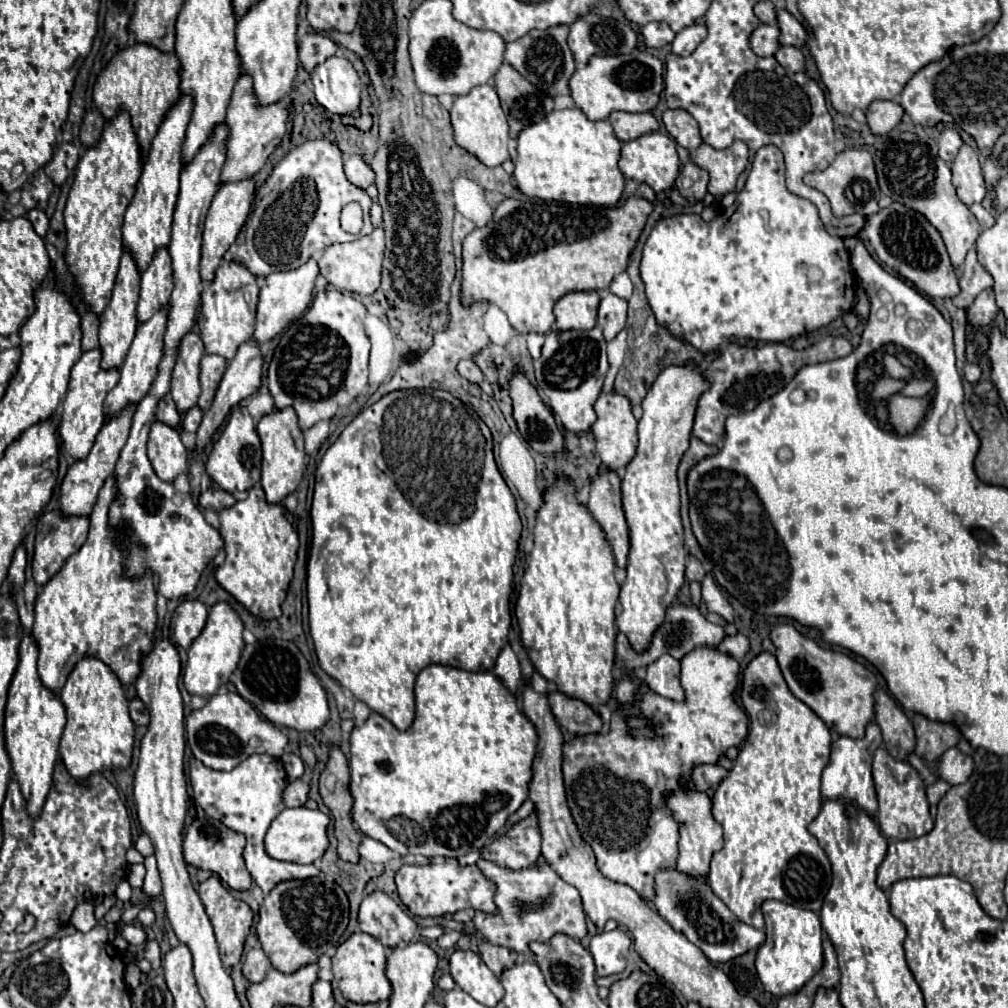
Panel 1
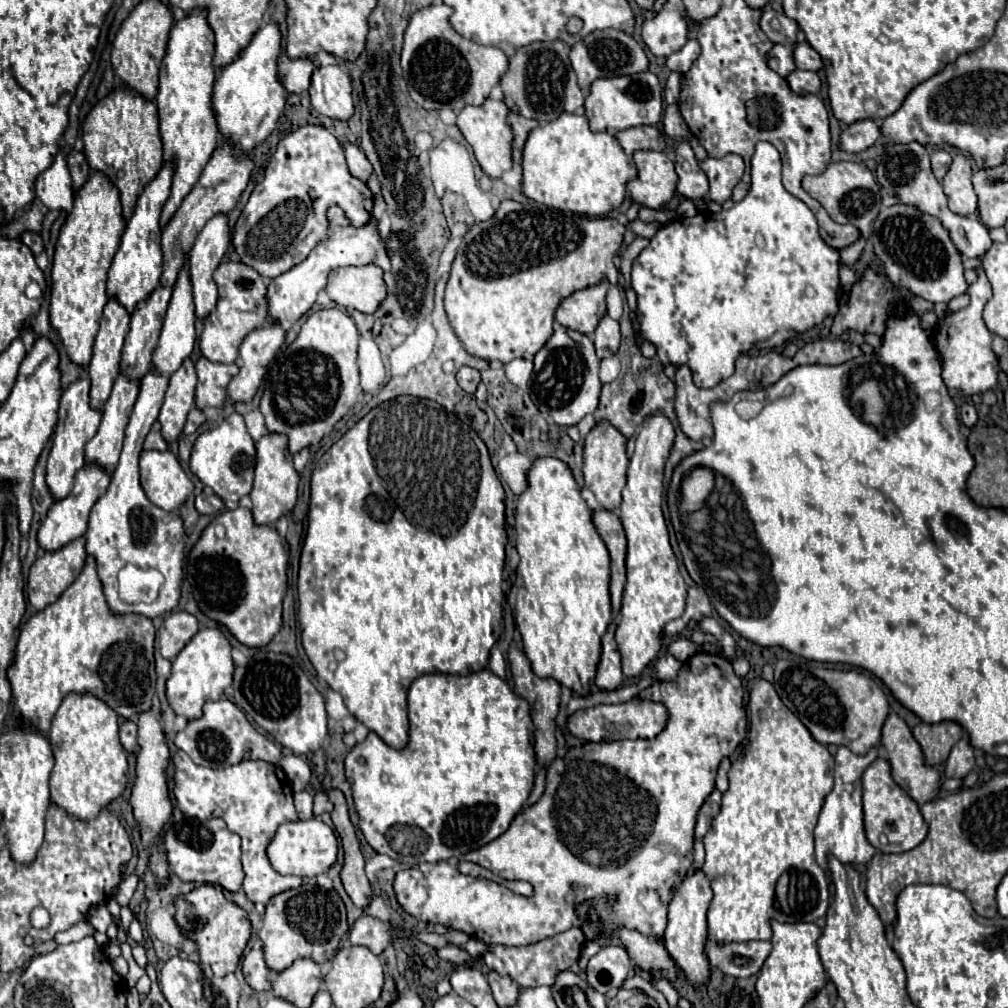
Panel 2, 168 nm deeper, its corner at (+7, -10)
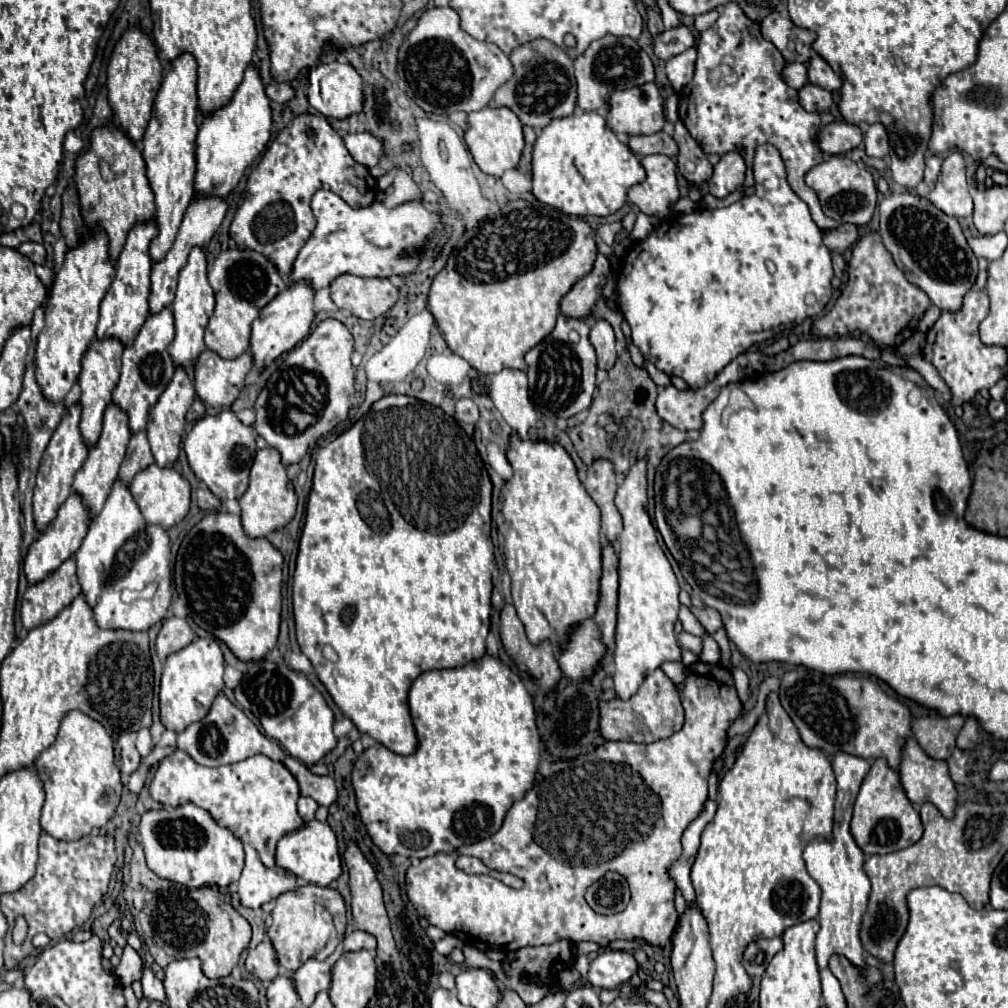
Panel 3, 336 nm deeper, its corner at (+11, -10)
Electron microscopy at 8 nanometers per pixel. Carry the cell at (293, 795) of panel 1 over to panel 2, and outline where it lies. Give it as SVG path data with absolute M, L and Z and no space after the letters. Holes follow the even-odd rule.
M300 791L294 795L294 805L296 805L296 811L298 811L298 817L304 821L304 819L312 819L312 795L308 791Z

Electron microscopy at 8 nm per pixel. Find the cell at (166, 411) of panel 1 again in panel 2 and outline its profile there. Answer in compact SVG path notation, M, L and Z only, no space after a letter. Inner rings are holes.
M158 421L152 425L150 433L146 435L146 439L144 439L144 449L154 449L154 451L166 451L166 449L168 449L166 441L162 439L160 423L158 423Z

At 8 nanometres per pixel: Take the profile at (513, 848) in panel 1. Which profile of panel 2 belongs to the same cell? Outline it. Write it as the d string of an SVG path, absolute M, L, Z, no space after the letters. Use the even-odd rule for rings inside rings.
M706 651L692 655L674 681L658 681L638 693L638 697L660 701L672 711L666 729L656 739L584 743L568 749L564 757L552 761L544 795L532 807L520 811L500 837L464 857L502 879L532 883L534 893L530 897L514 895L504 885L482 877L462 875L448 861L440 861L428 873L418 869L396 873L394 891L404 911L418 921L442 923L450 929L464 931L486 945L532 945L570 927L582 927L590 917L598 919L602 925L598 939L614 937L618 927L638 929L648 937L664 939L668 903L692 865L698 809L714 791L720 759L734 753L746 739L748 717L742 679L732 671L732 663ZM586 901L590 901L588 915L578 915L576 905Z

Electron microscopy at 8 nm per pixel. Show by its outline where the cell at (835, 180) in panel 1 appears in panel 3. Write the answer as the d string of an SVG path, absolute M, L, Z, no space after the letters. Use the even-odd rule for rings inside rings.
M836 155L830 161L824 161L816 167L812 167L806 173L806 185L812 187L820 199L820 205L828 217L832 217L838 223L852 223L856 227L866 227L874 215L876 209L876 185L872 175L858 163L854 163L848 157Z

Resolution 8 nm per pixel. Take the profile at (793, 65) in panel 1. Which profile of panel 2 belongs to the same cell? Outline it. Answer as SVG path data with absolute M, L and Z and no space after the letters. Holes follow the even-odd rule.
M796 69L796 71L792 71L786 79L788 79L792 91L798 93L798 95L818 93L820 87L822 87L820 77L818 77L816 73L812 73L812 71L800 71L800 69Z

